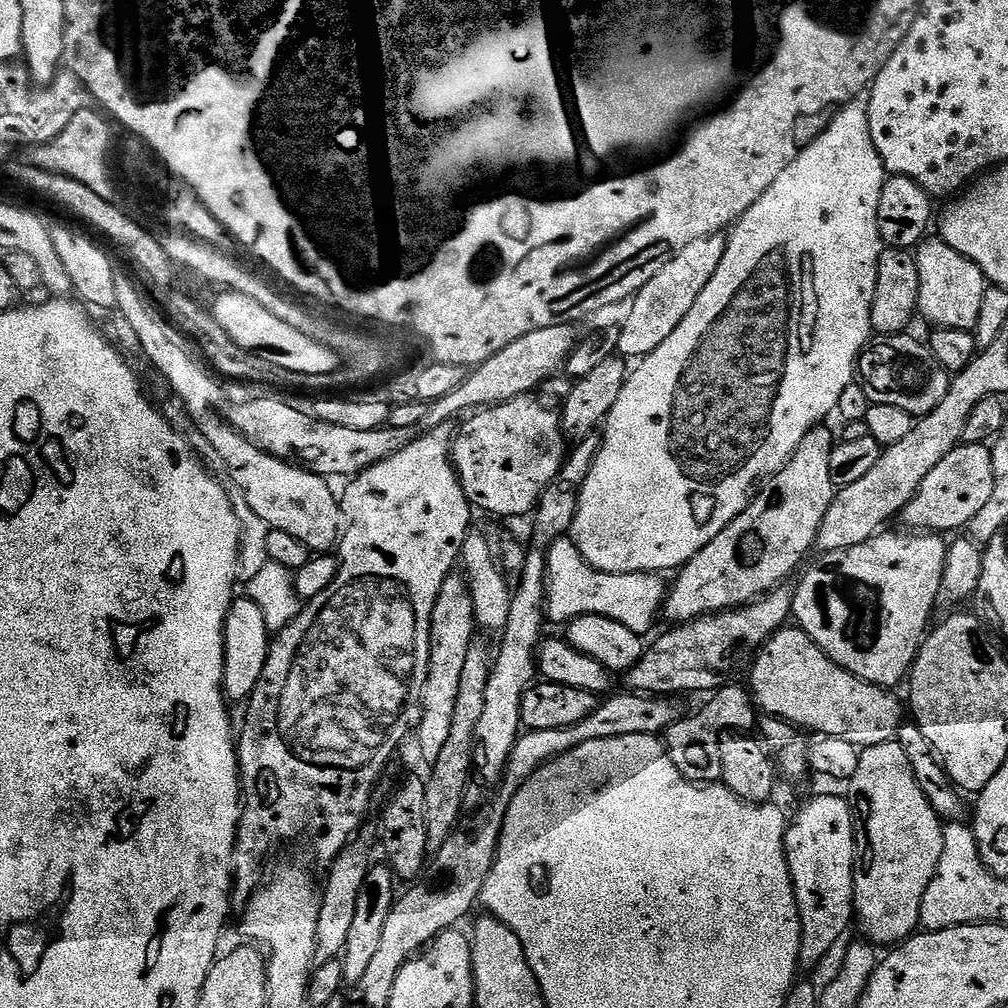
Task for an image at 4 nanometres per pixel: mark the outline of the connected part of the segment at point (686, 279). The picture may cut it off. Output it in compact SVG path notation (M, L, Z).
M716 233L706 238L698 239L689 246L677 252L668 261L665 261L657 273L649 277L646 286L639 289L631 301L630 314L625 318L620 328L618 338L618 352L621 357L636 356L643 358L649 356L682 322L682 318L693 308L698 294L705 289L714 271L722 262L725 253L727 237L723 233Z

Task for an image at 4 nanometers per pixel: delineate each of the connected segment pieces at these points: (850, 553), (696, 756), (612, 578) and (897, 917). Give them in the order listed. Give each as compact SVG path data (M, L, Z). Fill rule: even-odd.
M889 530L881 531L875 536L871 536L866 542L862 542L858 546L850 546L841 552L825 552L819 558L820 561L805 574L800 580L800 585L795 585L792 593L792 614L795 623L799 628L823 652L838 666L842 666L850 674L854 674L859 680L865 680L871 684L877 684L879 688L895 689L895 684L900 679L907 677L912 670L912 663L915 662L916 656L920 653L920 645L924 643L924 637L929 631L930 623L928 619L934 615L936 607L936 599L938 598L939 587L942 586L943 566L946 562L946 556L949 545L940 540L941 537L936 534L913 534L911 531L903 530L904 532L888 532Z
M729 682L723 688L711 693L708 705L693 716L677 718L676 721L662 733L662 743L668 751L670 762L678 766L678 774L688 776L701 772L701 777L708 776L718 768L718 734L748 734L757 727L758 712L754 707L749 689L737 682Z
M561 538L552 543L546 552L548 558L548 595L546 597L546 616L560 626L567 625L569 620L577 620L583 616L601 616L614 622L622 622L622 626L634 630L641 638L647 637L656 616L661 615L664 599L668 596L669 585L664 584L665 577L655 572L598 572L591 564L587 564L584 555L571 538Z
M896 742L879 744L863 749L858 770L854 770L847 785L846 799L852 807L852 819L856 822L856 869L854 870L855 919L858 928L865 932L873 945L896 946L908 939L921 927L920 911L923 895L938 870L942 858L943 830L941 816L927 800L921 786L915 780L914 766Z

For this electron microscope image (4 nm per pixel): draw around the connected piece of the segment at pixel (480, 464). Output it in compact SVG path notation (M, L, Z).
M529 394L518 396L502 404L485 407L475 414L469 415L464 429L457 431L452 446L451 461L456 467L456 473L469 504L473 509L493 512L496 516L524 516L535 509L540 501L540 495L546 486L564 467L566 459L566 437L562 416L555 407L549 406L543 399Z

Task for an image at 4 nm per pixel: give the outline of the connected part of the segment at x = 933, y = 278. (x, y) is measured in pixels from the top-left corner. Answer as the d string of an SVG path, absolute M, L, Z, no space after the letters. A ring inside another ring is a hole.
M939 238L925 239L915 249L914 255L920 279L919 315L924 315L936 328L953 328L955 332L973 331L978 322L978 310L982 310L982 294L986 287L982 270L978 270L970 258L958 254L958 250Z

